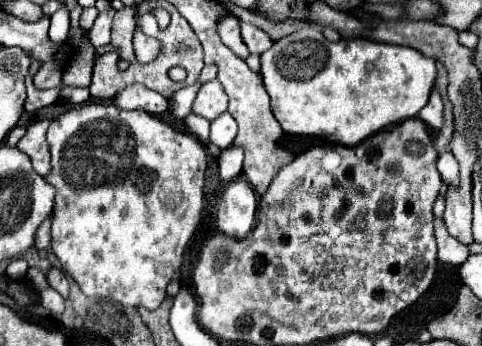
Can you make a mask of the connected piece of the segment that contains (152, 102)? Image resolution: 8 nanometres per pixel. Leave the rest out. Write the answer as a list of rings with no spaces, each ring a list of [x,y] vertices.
[[[134,84],[116,96],[116,106],[122,110],[146,110],[158,116],[168,110],[168,100],[150,88]]]

